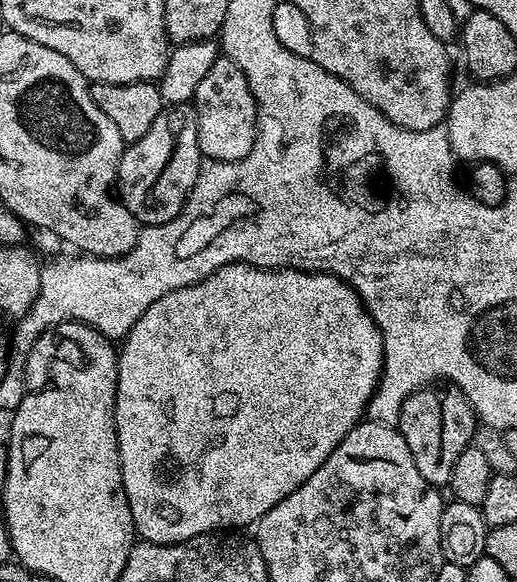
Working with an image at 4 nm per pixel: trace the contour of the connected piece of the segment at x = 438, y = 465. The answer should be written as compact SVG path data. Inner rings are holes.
M430 383L414 391L403 403L397 428L411 451L411 459L415 459L415 467L419 467L419 475L423 475L429 485L445 487L451 479L455 459L459 459L472 442L479 422L463 391L448 383Z

